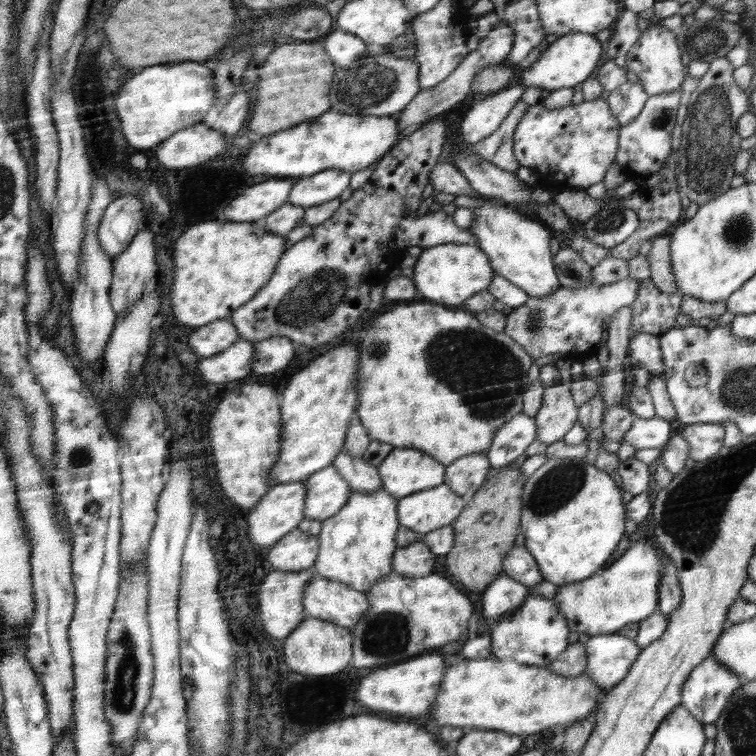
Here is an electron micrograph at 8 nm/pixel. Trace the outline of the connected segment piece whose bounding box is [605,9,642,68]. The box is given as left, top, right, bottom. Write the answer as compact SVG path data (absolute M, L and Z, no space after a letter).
M624 9L622 16L618 18L618 25L607 40L605 60L612 60L622 68L626 67L628 51L642 35L642 30L637 24L638 13L638 11Z

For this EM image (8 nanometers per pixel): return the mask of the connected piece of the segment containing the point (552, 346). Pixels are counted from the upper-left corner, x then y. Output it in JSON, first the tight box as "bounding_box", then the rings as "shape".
{"bounding_box":[504,278,641,362],"shape":[[[635,278],[608,284],[593,285],[587,288],[561,288],[545,298],[529,298],[525,305],[514,308],[506,316],[504,333],[514,338],[529,352],[539,359],[548,354],[562,353],[574,362],[584,362],[596,352],[598,342],[604,334],[604,318],[612,316],[622,306],[632,306],[639,296],[641,282]]]}

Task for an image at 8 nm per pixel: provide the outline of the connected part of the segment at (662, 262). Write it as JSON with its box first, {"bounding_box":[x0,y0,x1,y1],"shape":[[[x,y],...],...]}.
{"bounding_box":[647,234,677,294],"shape":[[[668,234],[653,240],[653,246],[647,258],[650,262],[650,279],[655,286],[667,294],[677,293],[677,283],[672,273],[672,258],[670,255],[670,241]]]}

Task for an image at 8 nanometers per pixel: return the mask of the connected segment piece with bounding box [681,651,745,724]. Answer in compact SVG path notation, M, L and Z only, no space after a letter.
M713 651L700 665L696 666L685 682L685 686L682 688L681 706L690 711L702 723L716 723L716 720L722 715L726 703L732 699L732 692L744 683L745 680L738 673L734 673L714 657Z

